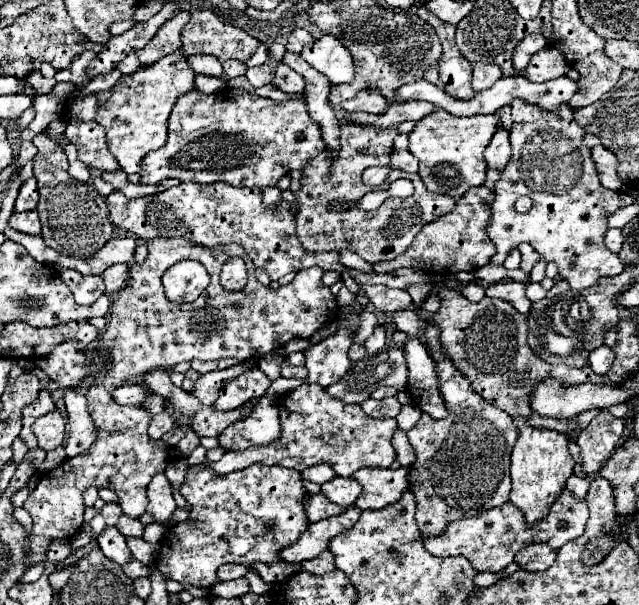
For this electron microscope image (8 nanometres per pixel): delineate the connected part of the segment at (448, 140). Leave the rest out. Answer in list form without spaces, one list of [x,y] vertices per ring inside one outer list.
[[[439,108],[433,110],[433,116],[425,116],[423,120],[419,120],[409,134],[409,152],[419,160],[419,176],[423,184],[433,192],[441,192],[455,198],[463,196],[471,186],[481,186],[485,182],[487,172],[483,150],[497,128],[497,114],[457,118]]]

